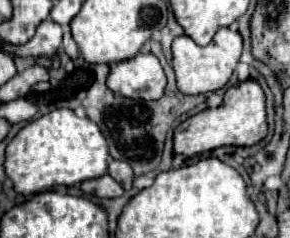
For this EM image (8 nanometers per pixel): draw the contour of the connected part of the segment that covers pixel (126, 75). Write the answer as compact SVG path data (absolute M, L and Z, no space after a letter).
M149 52L131 60L123 60L111 68L107 86L113 94L119 92L125 98L159 100L165 94L167 78L163 74L161 62Z

